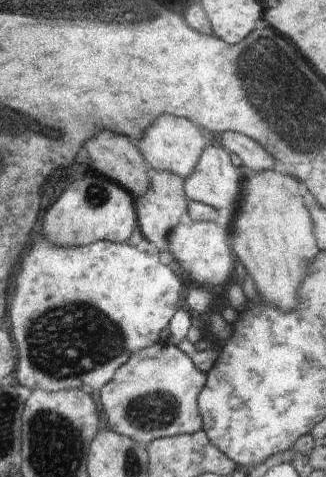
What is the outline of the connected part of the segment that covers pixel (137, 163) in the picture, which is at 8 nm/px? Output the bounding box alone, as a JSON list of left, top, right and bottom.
[84,131,148,197]

